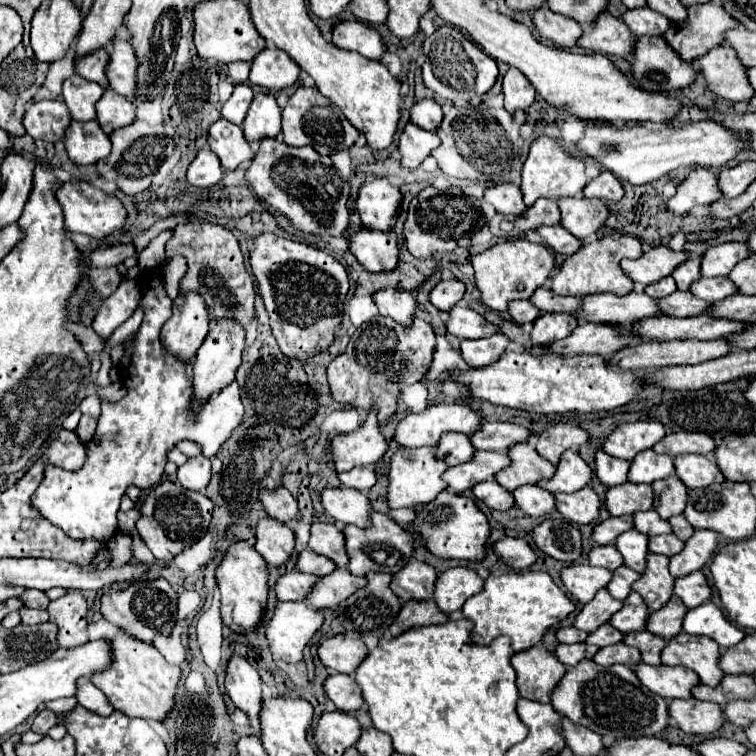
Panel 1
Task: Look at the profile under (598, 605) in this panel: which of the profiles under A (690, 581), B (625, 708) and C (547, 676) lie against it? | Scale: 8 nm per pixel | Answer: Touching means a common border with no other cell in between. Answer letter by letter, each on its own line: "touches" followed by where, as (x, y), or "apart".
A: apart
B: apart
C: apart

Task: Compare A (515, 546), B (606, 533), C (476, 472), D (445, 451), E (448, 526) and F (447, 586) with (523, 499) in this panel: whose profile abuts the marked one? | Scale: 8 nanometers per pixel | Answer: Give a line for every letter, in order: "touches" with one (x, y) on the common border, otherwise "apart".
A: apart
B: apart
C: apart
D: apart
E: apart
F: apart

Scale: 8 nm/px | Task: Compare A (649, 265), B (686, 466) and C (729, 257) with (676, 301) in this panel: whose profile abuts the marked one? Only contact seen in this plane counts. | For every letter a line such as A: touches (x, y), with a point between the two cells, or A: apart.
A: apart
B: apart
C: apart

